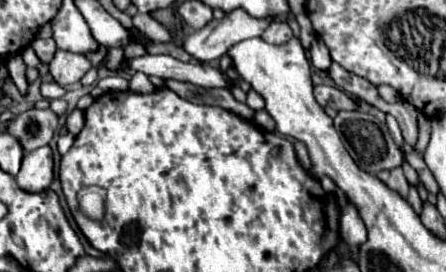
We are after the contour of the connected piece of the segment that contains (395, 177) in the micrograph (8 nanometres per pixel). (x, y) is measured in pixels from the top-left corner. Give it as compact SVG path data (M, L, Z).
M392 168L392 170L382 170L378 172L378 178L382 182L390 182L392 190L398 190L398 194L402 194L404 198L408 196L408 180L404 178L402 168Z

